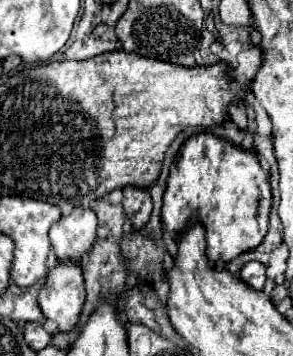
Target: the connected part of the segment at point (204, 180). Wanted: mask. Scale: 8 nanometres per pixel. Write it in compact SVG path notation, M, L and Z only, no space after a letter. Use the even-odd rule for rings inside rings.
M200 133L196 137L200 145L194 145L194 135L184 141L176 161L170 167L170 175L166 181L164 191L164 205L162 205L162 223L164 229L178 235L188 227L190 217L196 217L206 227L206 255L212 263L228 263L242 251L250 251L258 247L268 231L268 215L272 207L272 189L268 183L268 175L258 163L256 155L252 151L246 151L240 145L230 143L228 139L220 139L214 135Z

